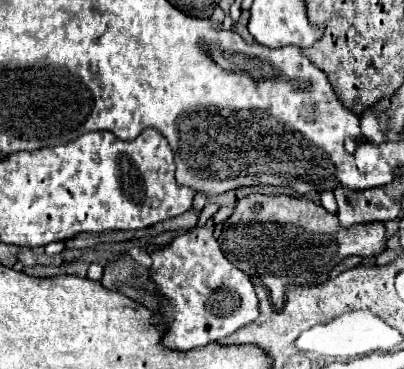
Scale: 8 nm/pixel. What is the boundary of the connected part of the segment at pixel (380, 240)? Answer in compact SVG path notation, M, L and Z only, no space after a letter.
M248 194L236 204L234 214L222 224L220 248L230 262L252 276L252 282L268 284L272 276L268 272L286 270L280 278L288 278L302 286L312 286L330 278L334 266L346 258L346 250L354 250L352 256L378 256L388 246L386 228L382 222L344 228L336 220L336 214L326 212L322 206L304 196L292 198L284 194Z

